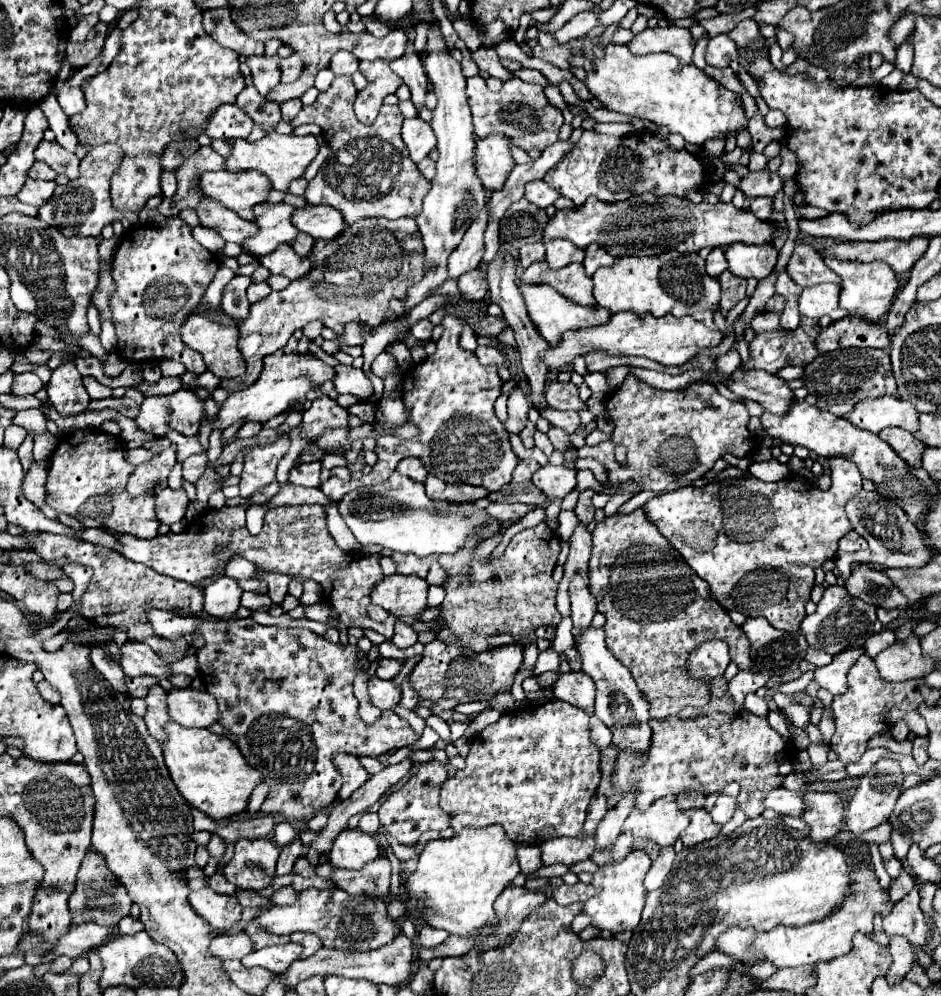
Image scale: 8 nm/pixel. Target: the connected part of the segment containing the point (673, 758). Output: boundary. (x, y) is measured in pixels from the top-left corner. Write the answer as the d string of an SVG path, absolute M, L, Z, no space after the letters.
M723 640L703 642L697 650L691 652L689 658L689 674L697 678L705 678L711 690L713 706L707 716L697 720L679 720L677 716L667 716L661 720L649 720L653 730L651 746L643 756L637 752L619 752L615 768L611 772L611 786L619 790L621 796L627 792L635 794L635 806L645 810L653 800L659 800L669 794L681 792L703 792L713 794L723 790L731 780L741 784L739 792L739 808L755 818L763 812L763 798L769 790L779 788L783 776L779 776L777 766L783 760L791 760L789 752L793 746L787 744L769 724L767 718L755 716L747 712L743 706L737 706L725 698L727 682L723 680L723 672L729 664L727 644Z

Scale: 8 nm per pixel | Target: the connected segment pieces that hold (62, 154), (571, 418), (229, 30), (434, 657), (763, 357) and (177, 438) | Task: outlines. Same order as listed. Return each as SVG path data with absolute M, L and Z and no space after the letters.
M41 140L35 148L35 160L49 164L57 174L67 176L69 180L75 180L79 176L79 158L75 154L67 152L57 142Z
M549 406L537 408L537 410L545 420L549 420L553 426L559 426L559 428L567 430L569 434L573 434L577 430L577 426L581 424L577 412L561 412L561 410L555 410L555 408L549 408Z
M215 8L203 12L203 28L211 34L211 38L221 44L223 48L231 48L239 52L241 56L261 56L265 46L263 42L253 40L249 34L245 34L231 18L229 8Z
M433 640L425 644L423 658L415 664L409 684L421 700L431 700L431 712L439 716L445 710L453 710L461 702L491 700L495 694L511 692L513 678L523 662L523 648L511 644L503 648L491 648L485 654L465 654L465 648Z
M761 312L751 320L751 328L755 330L755 340L749 344L749 352L751 358L749 362L743 366L743 370L753 370L753 368L761 368L769 374L775 374L779 368L783 366L805 366L809 364L815 356L819 356L819 352L815 350L815 336L819 334L821 326L819 320L815 318L801 318L801 324L797 330L783 330L779 326L779 314L771 314L771 312Z
M169 432L169 438L177 446L177 462L183 462L193 454L205 452L203 446L199 444L199 436L181 436L179 432Z

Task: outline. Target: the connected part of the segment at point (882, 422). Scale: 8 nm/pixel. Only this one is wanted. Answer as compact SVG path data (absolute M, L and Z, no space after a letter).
M879 396L859 400L845 418L861 430L879 434L887 426L899 426L903 430L915 432L919 428L917 410L911 402L897 400L895 396Z

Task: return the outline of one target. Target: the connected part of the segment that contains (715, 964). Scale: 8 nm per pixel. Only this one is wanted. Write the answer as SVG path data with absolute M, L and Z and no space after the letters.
M711 952L711 954L707 954L703 960L699 960L699 962L691 968L689 980L693 980L695 976L699 976L699 974L703 974L703 972L707 972L707 970L713 970L713 968L731 968L731 964L735 964L735 962L737 962L737 960L729 958L727 954Z

